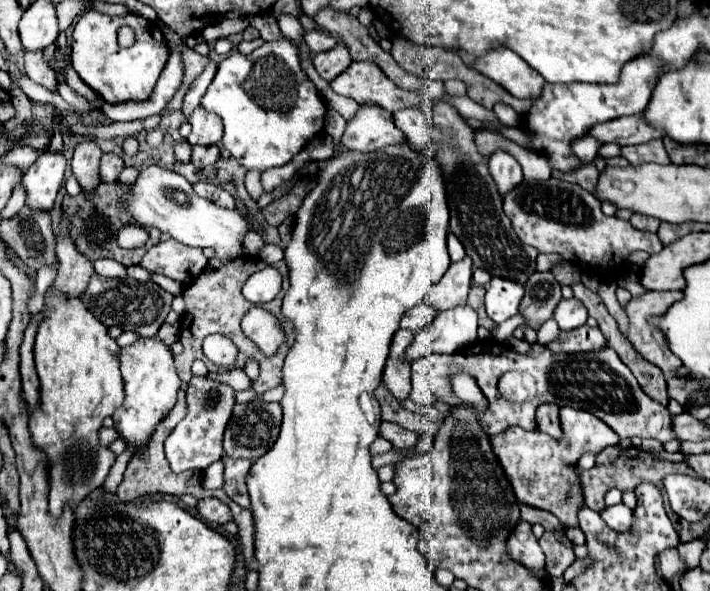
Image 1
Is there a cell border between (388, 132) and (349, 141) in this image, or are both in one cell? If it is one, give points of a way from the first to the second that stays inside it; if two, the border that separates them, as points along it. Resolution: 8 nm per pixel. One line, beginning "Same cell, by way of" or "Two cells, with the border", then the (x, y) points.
Same cell, by way of (363, 139), (354, 142)

